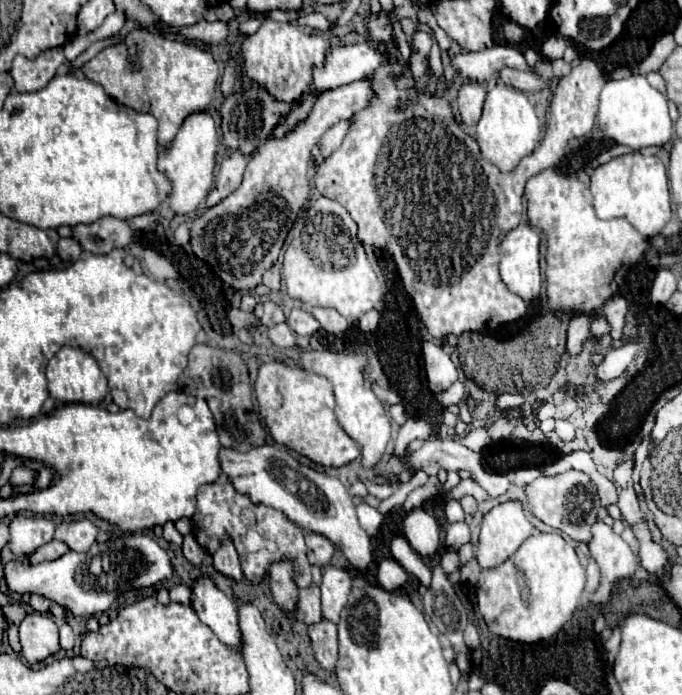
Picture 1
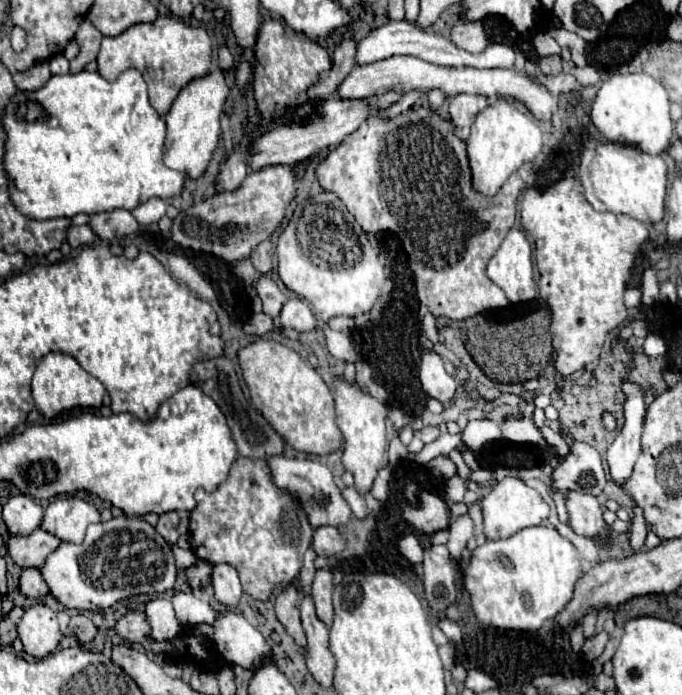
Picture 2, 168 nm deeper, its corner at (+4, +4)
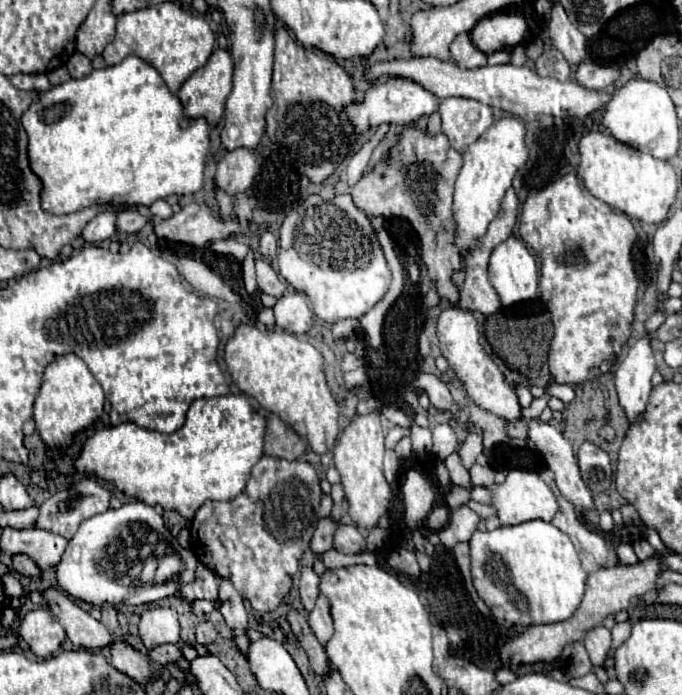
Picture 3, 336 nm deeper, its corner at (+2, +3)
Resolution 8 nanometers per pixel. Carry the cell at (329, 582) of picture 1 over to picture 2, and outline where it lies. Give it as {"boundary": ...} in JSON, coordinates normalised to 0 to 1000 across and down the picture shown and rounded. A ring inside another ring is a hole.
{"boundary":[[[469,819],[463,824],[460,842],[457,842],[457,862],[463,871],[463,885],[481,899],[487,896],[487,885],[490,885],[490,879],[487,879],[487,847],[490,847],[487,824],[478,819]]]}

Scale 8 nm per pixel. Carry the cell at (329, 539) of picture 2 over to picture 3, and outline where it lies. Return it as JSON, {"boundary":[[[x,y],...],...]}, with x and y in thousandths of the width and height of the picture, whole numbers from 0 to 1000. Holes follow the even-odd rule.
{"boundary":[[[501,754],[490,771],[490,788],[501,797],[528,797],[537,788],[537,777],[522,757]]]}

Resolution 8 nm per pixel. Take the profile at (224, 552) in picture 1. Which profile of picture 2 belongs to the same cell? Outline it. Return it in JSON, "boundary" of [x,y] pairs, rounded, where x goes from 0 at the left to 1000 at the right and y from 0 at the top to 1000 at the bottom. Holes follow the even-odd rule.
{"boundary":[[[334,810],[314,813],[311,842],[314,842],[314,856],[326,871],[343,873],[349,868],[349,862],[355,856],[355,845],[352,845],[349,822],[340,813],[334,813]]]}

